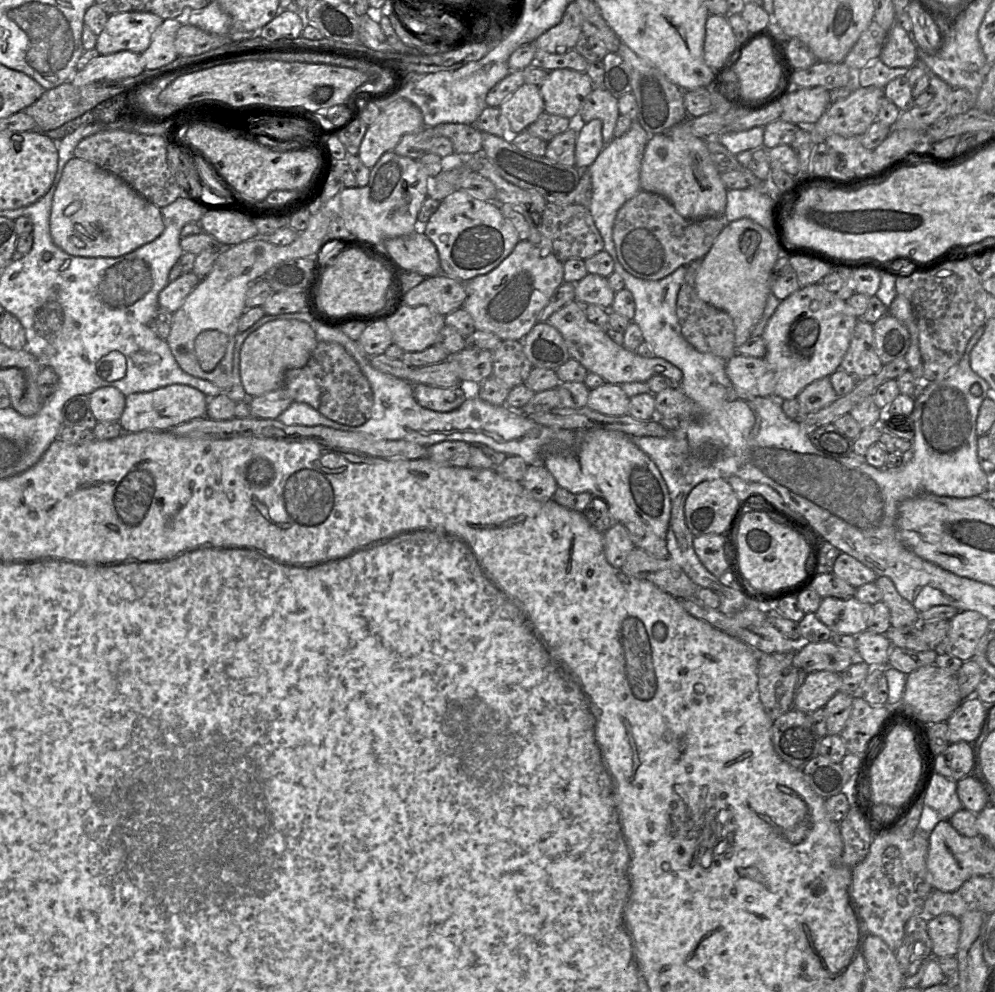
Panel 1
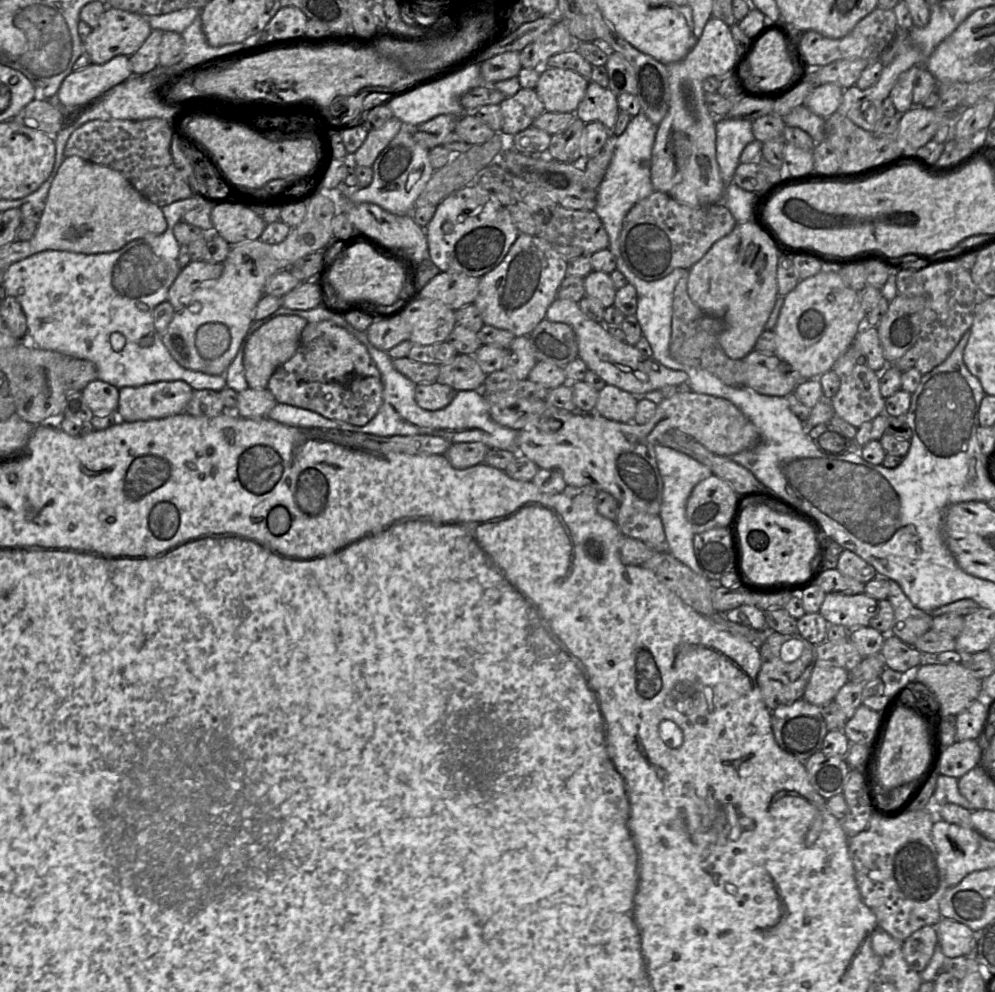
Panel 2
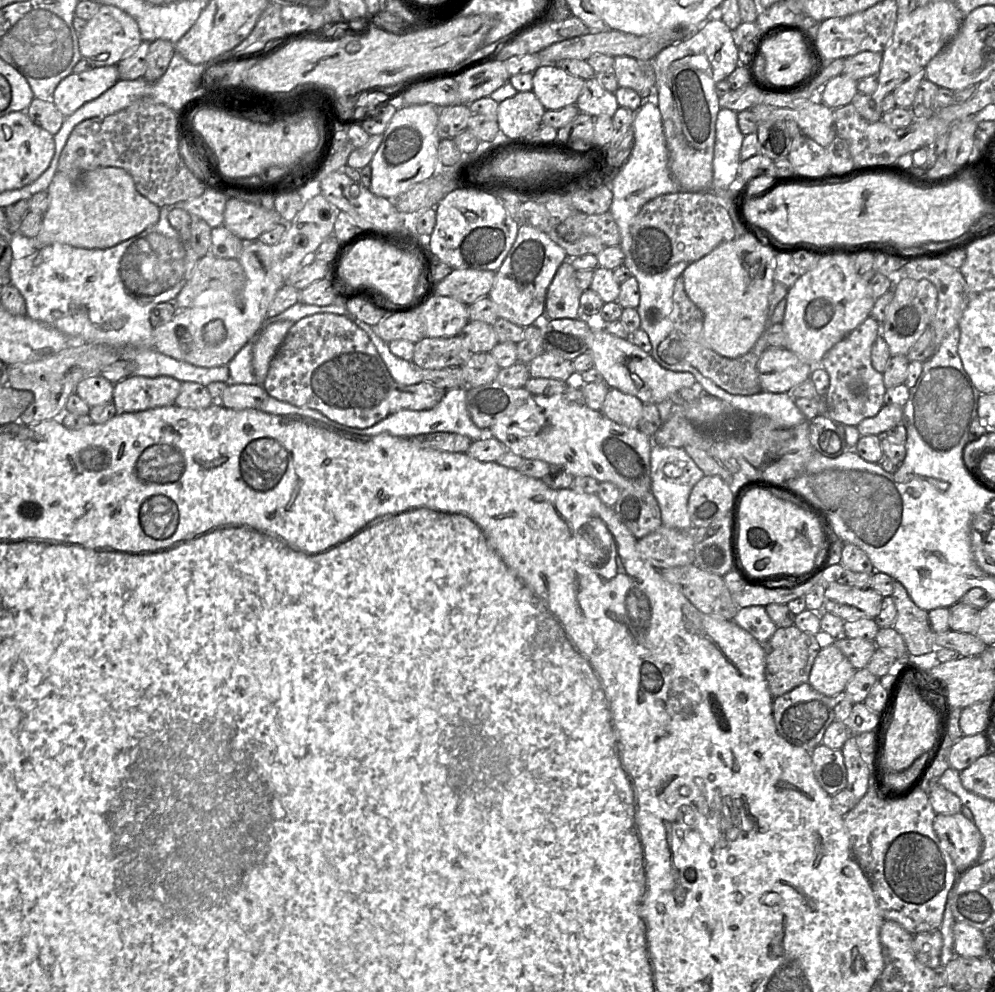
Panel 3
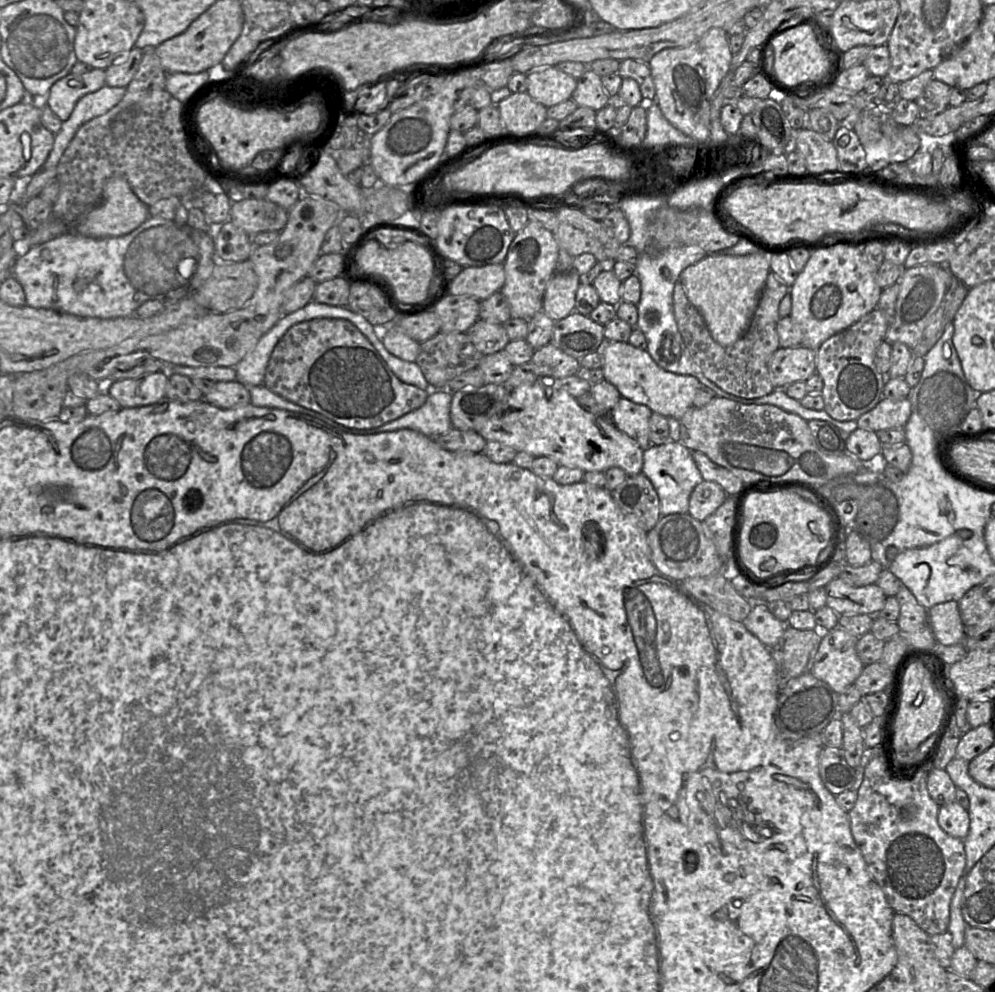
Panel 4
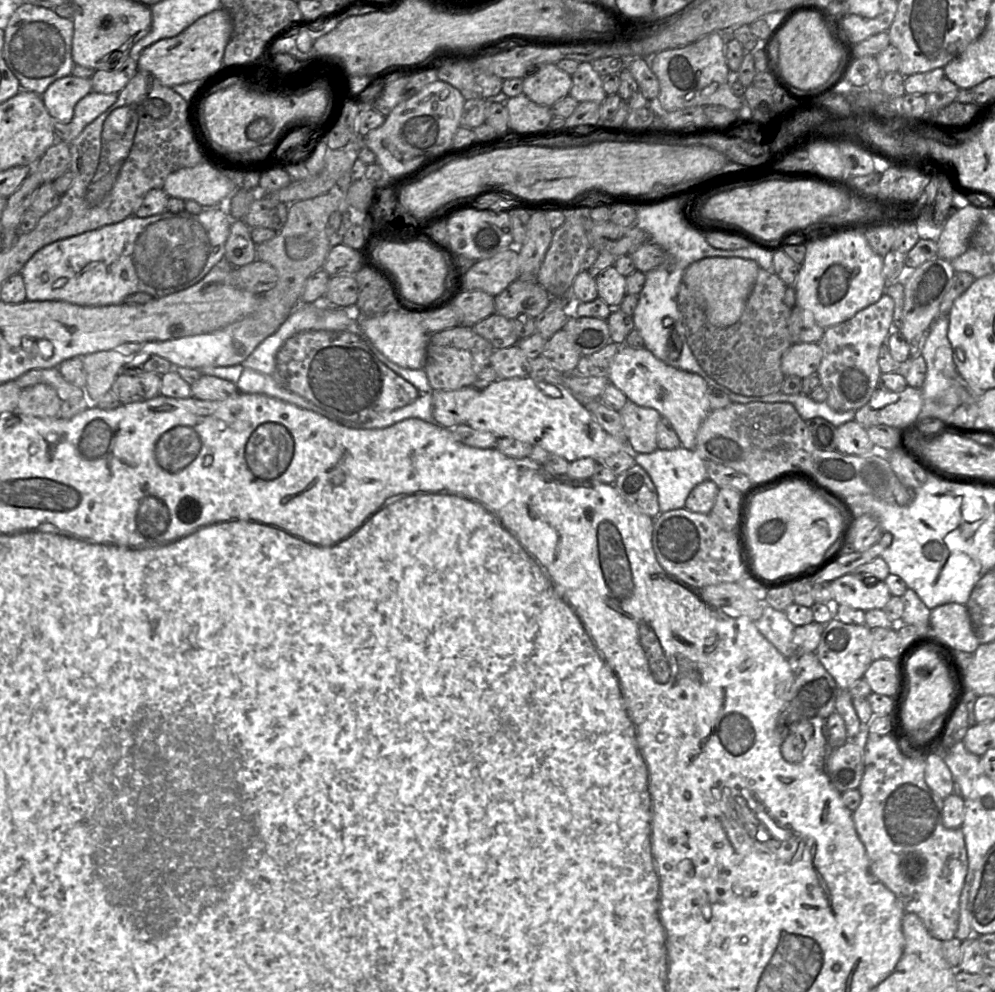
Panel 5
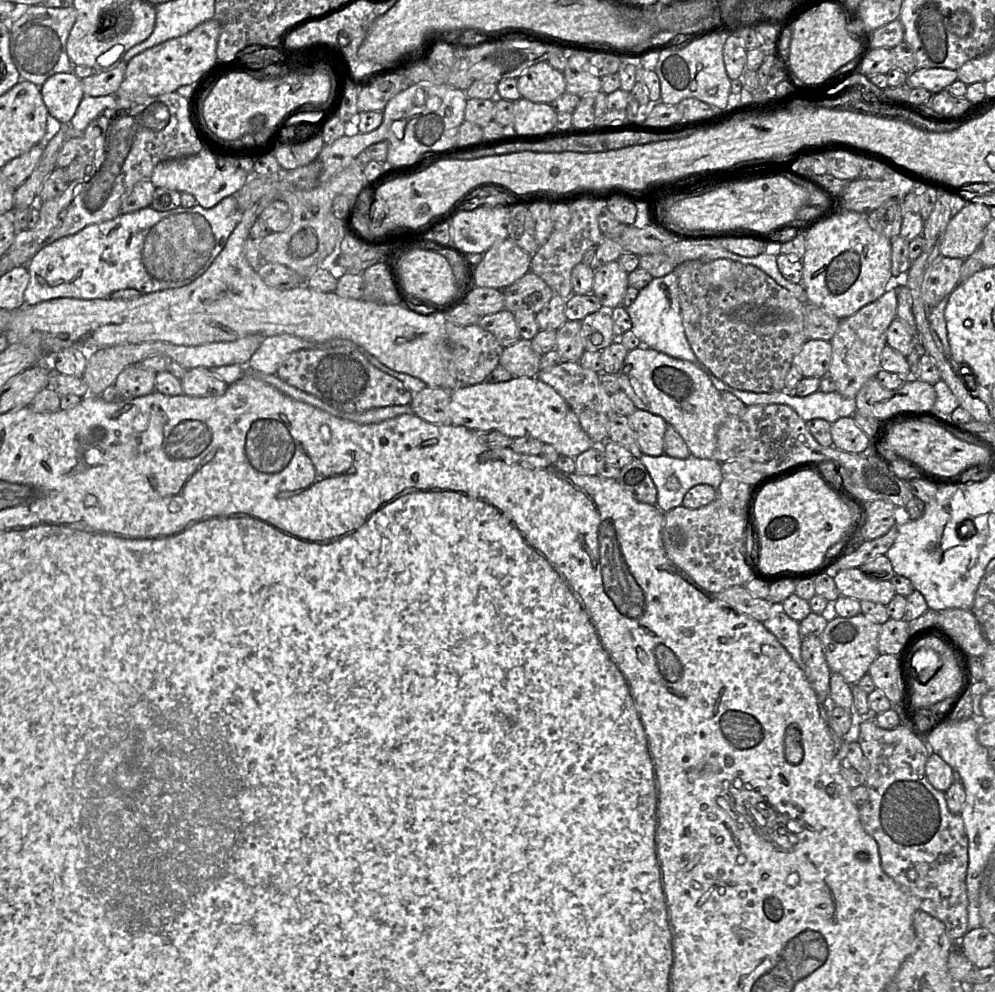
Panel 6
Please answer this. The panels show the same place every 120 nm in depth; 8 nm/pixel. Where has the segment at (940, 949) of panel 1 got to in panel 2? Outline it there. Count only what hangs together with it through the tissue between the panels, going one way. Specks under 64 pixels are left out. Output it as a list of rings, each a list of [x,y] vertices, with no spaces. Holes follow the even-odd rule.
[[[941,918],[935,926],[938,944],[948,958],[972,956],[977,945],[977,934],[965,924]]]

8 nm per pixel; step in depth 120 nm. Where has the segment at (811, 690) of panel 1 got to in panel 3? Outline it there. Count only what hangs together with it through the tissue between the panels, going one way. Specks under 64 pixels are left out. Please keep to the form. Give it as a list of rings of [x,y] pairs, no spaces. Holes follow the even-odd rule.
[[[823,640],[808,683],[819,693],[833,697],[845,690],[855,671],[848,658],[834,645],[834,640]]]

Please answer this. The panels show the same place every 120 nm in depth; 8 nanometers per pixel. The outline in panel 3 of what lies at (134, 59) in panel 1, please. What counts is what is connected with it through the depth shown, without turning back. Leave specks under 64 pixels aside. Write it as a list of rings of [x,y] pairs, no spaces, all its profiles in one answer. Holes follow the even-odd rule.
[[[117,65],[92,67],[81,73],[71,73],[57,85],[53,103],[64,117],[71,116],[81,106],[113,87],[118,80]]]

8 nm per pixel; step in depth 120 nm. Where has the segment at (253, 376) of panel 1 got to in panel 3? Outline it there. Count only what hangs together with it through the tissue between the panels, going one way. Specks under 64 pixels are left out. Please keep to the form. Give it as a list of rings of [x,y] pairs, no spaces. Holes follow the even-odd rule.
[[[288,320],[270,324],[254,345],[252,366],[257,384],[262,385],[265,381],[271,361],[293,324]]]

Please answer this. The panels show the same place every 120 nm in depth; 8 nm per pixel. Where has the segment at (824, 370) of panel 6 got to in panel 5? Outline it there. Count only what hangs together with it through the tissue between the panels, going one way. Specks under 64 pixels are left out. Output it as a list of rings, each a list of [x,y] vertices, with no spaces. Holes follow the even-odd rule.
[[[819,343],[792,344],[781,359],[781,369],[787,376],[798,376],[802,379],[818,372],[823,357]]]

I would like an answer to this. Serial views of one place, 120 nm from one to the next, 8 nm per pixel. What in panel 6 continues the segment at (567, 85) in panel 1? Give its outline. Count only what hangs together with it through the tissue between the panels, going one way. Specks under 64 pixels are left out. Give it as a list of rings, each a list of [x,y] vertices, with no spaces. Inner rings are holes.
[[[548,61],[538,62],[517,78],[522,98],[534,103],[550,104],[566,92],[563,72],[552,67]]]

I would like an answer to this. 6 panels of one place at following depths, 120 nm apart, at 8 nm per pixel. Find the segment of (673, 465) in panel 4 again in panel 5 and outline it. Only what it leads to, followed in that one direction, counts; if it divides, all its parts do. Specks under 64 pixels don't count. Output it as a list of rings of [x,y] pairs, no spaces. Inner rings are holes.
[[[682,446],[671,450],[658,448],[652,453],[635,453],[634,459],[636,464],[645,469],[656,487],[660,512],[684,507],[689,492],[708,479],[705,461],[695,450]]]

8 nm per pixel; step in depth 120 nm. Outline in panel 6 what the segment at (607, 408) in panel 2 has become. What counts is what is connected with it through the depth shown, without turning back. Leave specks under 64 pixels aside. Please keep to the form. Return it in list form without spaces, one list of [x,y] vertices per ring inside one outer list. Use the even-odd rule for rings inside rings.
[[[636,409],[628,416],[628,420],[644,455],[664,454],[664,435],[668,424],[661,416]]]

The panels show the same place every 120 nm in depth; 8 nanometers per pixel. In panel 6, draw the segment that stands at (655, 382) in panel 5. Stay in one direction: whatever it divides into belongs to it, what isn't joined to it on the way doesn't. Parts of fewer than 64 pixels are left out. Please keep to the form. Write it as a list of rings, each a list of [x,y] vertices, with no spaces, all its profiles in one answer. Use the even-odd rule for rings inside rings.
[[[641,345],[628,352],[617,375],[621,390],[637,409],[659,415],[673,426],[686,443],[690,455],[713,459],[717,431],[729,415],[723,405],[721,392],[705,372],[689,361]]]

